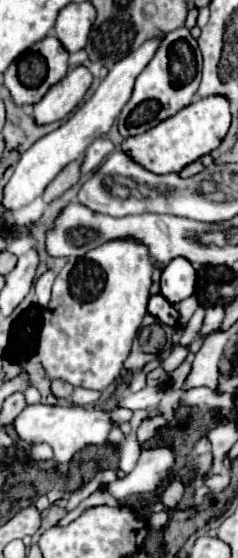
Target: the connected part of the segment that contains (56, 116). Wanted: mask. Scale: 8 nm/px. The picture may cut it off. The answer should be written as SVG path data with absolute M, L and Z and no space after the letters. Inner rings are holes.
M79 65L71 69L63 77L63 81L55 83L45 93L45 97L39 103L35 103L35 113L33 113L35 121L39 125L45 125L45 123L65 119L83 101L91 83L93 83L93 75L87 67Z

